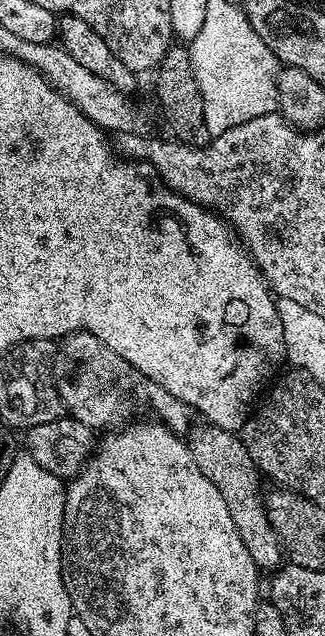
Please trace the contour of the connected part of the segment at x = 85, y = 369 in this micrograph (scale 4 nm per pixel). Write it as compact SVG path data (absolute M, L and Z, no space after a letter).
M84 329L79 333L70 333L68 337L62 338L57 353L61 361L63 357L63 374L60 372L57 377L63 408L73 419L87 424L90 429L111 431L116 427L122 427L136 420L138 413L135 412L148 405L155 412L152 414L175 433L183 435L190 430L193 424L193 410L181 399L177 399L177 395L169 395L169 391L165 391L165 387L153 383L153 379L141 375L141 371L137 371L132 365L125 363L125 359L121 359L112 349L105 347L105 343L101 343L101 339L97 339L97 335Z

